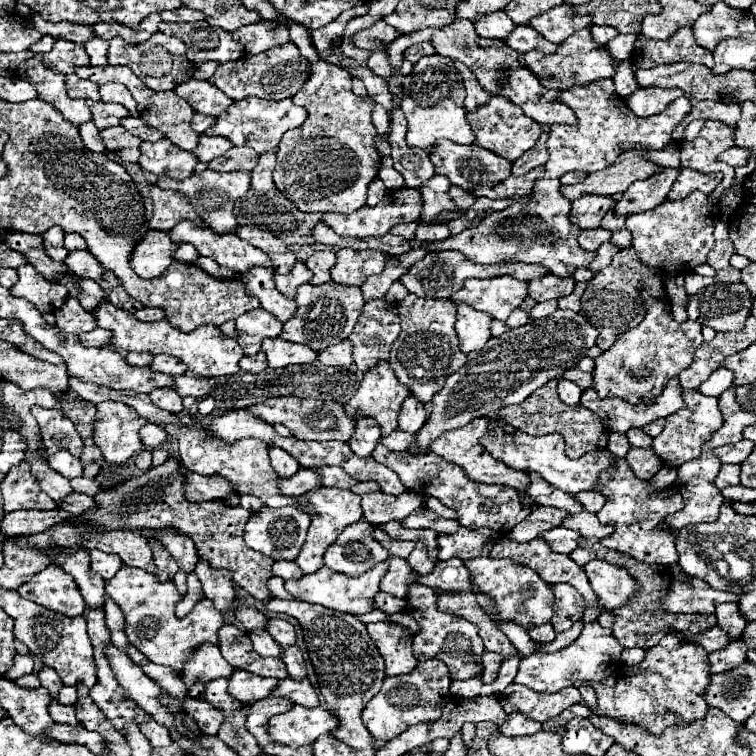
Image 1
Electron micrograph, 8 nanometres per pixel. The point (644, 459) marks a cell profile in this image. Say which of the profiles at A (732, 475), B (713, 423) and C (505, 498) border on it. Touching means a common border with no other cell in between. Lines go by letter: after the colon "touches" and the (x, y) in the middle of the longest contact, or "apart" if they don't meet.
A: apart
B: touches (657, 455)
C: apart

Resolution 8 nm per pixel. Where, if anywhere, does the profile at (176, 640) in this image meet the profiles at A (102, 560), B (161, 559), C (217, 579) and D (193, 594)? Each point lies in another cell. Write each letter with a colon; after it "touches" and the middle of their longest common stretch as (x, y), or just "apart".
A: touches (116, 572)
B: touches (161, 580)
C: touches (214, 605)
D: touches (185, 614)

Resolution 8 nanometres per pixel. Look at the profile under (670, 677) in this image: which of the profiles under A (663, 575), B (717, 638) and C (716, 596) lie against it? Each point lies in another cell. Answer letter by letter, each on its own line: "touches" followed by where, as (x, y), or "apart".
A: touches (660, 641)
B: touches (701, 645)
C: apart

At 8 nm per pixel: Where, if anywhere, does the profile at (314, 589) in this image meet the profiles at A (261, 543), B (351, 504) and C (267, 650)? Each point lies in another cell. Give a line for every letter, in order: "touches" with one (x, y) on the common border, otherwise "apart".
A: apart
B: touches (314, 571)
C: apart

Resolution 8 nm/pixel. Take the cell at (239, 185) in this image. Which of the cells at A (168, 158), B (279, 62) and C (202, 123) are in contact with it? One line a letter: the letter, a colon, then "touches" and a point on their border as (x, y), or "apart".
A: touches (174, 179)
B: apart
C: apart

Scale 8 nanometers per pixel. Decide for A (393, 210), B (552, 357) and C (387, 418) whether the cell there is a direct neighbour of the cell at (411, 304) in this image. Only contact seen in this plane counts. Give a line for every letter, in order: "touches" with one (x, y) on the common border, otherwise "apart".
A: apart
B: touches (446, 379)
C: touches (398, 378)

